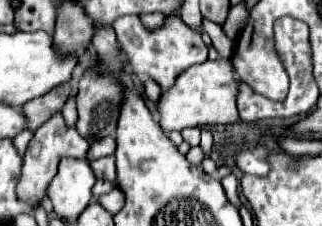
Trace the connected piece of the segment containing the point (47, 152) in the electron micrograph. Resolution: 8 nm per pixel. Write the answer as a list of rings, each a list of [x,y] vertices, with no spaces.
[[[54,113],[44,125],[40,125],[40,129],[34,131],[34,137],[26,149],[24,155],[24,165],[22,165],[22,175],[20,175],[20,183],[18,183],[18,197],[36,205],[46,197],[46,187],[52,181],[52,177],[56,175],[56,167],[60,163],[60,159],[64,157],[72,157],[72,159],[86,159],[88,161],[88,141],[84,141],[76,129],[70,129],[64,119],[62,113]]]

